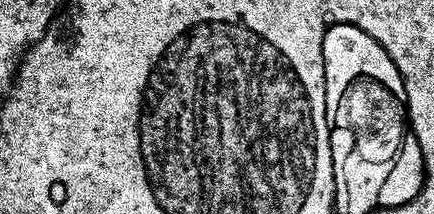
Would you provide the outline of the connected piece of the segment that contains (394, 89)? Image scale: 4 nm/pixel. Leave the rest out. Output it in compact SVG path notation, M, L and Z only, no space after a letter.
M351 24L329 26L323 37L323 61L325 88L329 90L330 99L335 99L337 103L347 100L349 88L356 81L366 81L373 88L373 94L362 100L351 115L355 125L365 125L365 121L369 121L369 109L373 109L377 117L381 117L381 113L385 113L385 117L393 117L393 97L397 97L397 105L406 105L405 83L397 70L397 62L387 55L387 51L383 51L373 36L367 35L361 28Z

